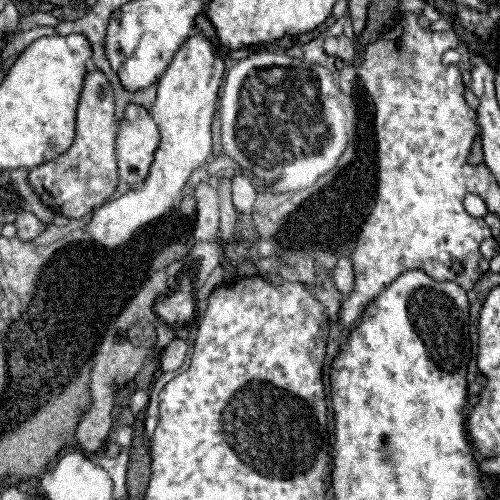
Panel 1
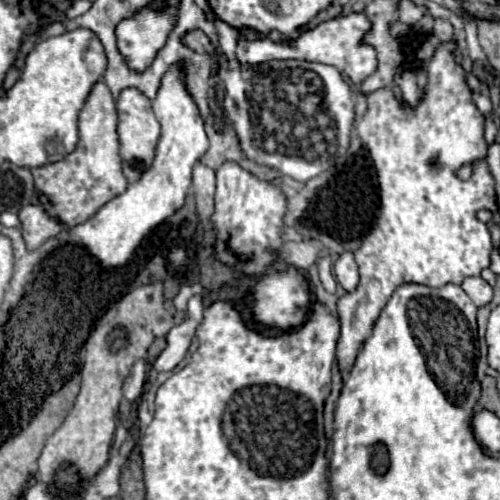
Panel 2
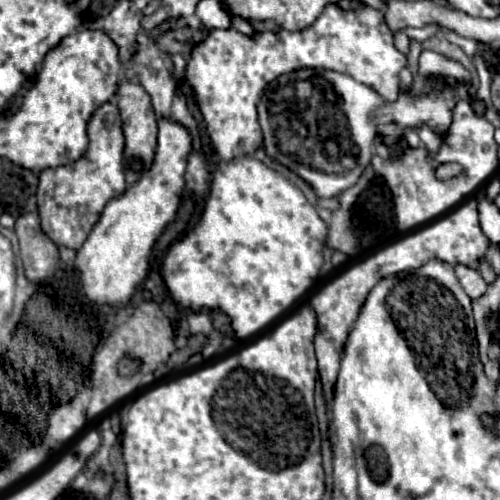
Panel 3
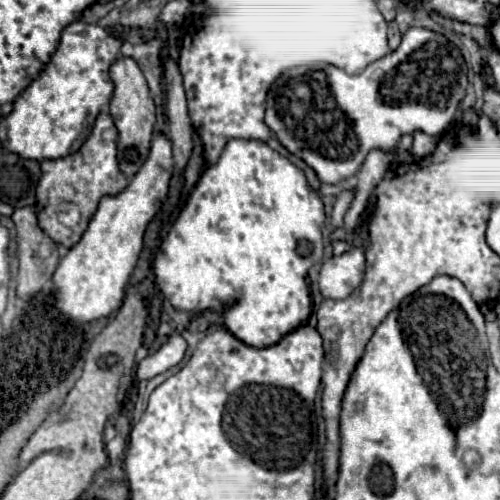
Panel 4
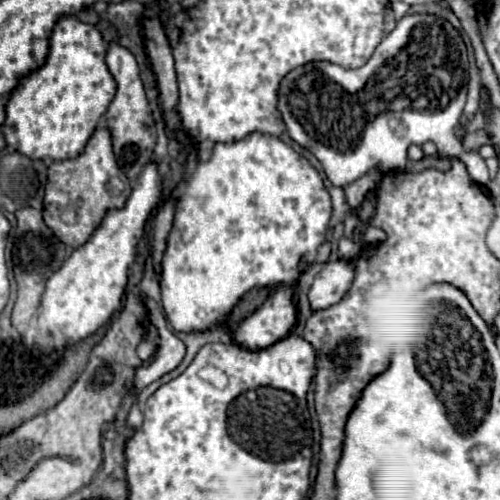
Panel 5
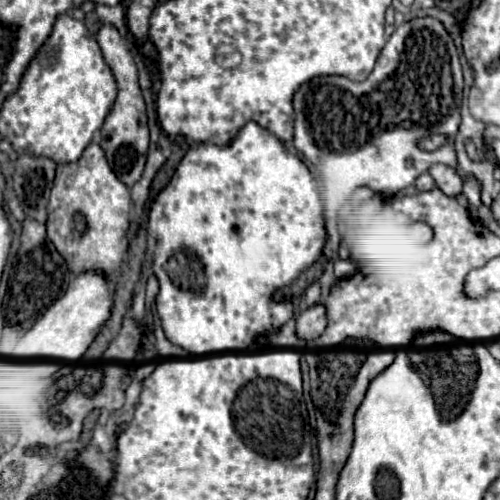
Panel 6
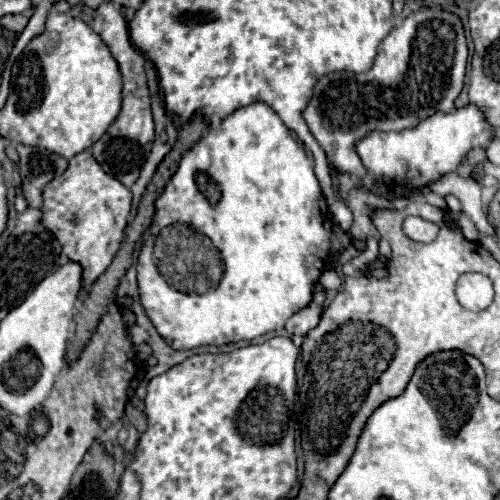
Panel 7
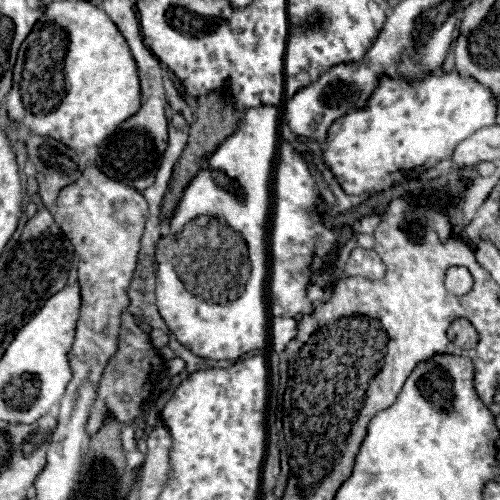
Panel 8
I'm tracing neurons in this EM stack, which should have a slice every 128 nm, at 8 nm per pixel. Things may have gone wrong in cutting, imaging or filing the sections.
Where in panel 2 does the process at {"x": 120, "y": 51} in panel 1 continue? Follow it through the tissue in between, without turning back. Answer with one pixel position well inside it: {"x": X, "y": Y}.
{"x": 141, "y": 35}

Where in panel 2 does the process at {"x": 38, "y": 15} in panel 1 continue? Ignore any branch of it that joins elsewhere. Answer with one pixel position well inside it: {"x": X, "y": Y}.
{"x": 81, "y": 6}

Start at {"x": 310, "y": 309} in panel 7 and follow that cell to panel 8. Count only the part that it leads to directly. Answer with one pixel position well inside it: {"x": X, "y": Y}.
{"x": 282, "y": 331}

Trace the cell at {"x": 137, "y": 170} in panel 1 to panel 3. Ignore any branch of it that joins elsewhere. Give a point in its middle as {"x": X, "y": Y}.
{"x": 138, "y": 117}

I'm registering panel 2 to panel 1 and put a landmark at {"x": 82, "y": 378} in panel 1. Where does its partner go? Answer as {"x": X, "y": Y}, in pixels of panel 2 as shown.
{"x": 82, "y": 374}

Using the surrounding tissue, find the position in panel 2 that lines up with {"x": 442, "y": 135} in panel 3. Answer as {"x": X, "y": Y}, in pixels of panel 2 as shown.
{"x": 436, "y": 125}

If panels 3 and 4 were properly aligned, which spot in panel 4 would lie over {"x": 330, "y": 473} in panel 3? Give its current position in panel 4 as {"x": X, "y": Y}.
{"x": 333, "y": 477}

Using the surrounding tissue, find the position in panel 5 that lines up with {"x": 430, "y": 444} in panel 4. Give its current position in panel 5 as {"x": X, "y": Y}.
{"x": 439, "y": 441}

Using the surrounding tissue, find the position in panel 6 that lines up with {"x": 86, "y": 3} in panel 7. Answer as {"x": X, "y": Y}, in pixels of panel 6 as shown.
{"x": 84, "y": 1}

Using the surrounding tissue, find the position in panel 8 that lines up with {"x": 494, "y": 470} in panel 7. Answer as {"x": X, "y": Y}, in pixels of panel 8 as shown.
{"x": 488, "y": 472}

